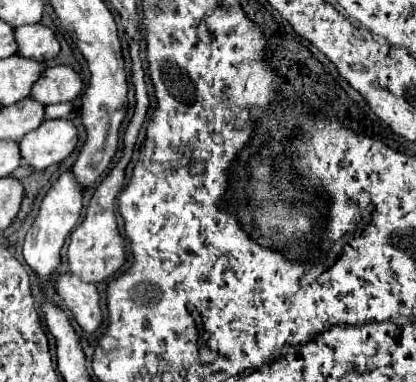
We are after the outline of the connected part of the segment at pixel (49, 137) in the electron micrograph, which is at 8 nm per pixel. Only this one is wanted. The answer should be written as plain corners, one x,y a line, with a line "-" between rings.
45,120
21,142
21,158
33,170
45,170
65,160
77,144
77,128
71,120

